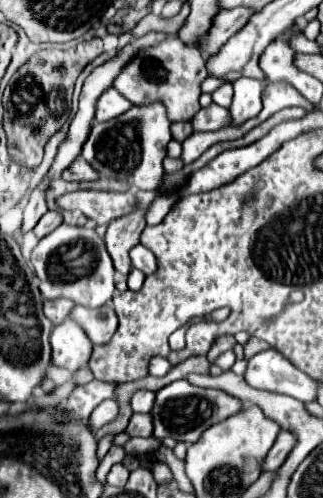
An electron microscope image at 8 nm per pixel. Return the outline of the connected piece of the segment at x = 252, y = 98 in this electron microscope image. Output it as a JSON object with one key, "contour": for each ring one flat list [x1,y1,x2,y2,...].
{"contour":[[243,77,243,79,237,79,237,83,233,87,235,87,235,95,233,95,233,103,231,103,229,111,233,113,233,125,239,125,239,123,259,115,265,83]]}

